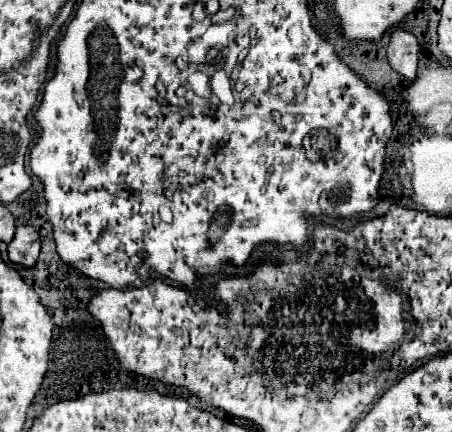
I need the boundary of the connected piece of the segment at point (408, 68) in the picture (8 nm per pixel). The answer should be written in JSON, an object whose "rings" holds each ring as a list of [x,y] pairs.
{"rings":[[[394,30],[388,46],[390,66],[404,76],[408,82],[416,80],[418,74],[418,42],[408,30]]]}

